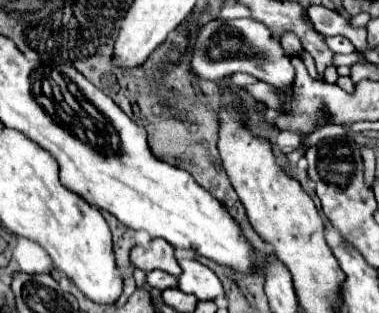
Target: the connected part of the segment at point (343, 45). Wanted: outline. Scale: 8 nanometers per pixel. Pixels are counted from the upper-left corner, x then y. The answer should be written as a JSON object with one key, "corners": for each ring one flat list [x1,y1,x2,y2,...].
{"corners":[[326,37,326,43,334,53,354,53,354,45,346,37]]}

